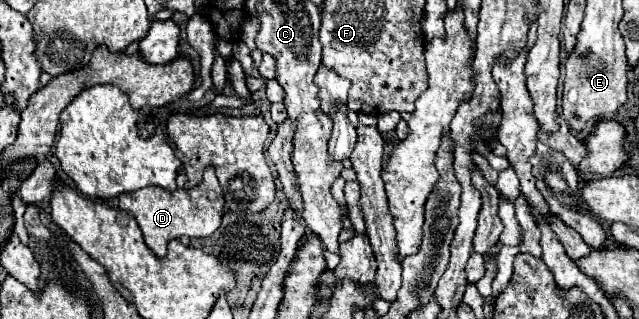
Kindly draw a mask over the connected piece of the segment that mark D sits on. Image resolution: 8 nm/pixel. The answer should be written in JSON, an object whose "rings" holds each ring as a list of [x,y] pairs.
{"rings":[[[178,174],[176,176],[178,188],[174,192],[168,192],[168,190],[156,188],[156,186],[148,186],[148,188],[140,188],[140,190],[132,192],[132,196],[130,196],[130,192],[118,196],[120,208],[134,214],[134,218],[144,234],[146,246],[158,258],[166,256],[166,246],[170,240],[180,238],[180,236],[206,238],[220,226],[224,198],[222,198],[220,186],[216,182],[216,176],[212,174],[212,188],[208,188],[208,192],[200,189],[200,183],[194,188],[186,190],[186,182],[188,182],[188,178],[184,174]]]}

